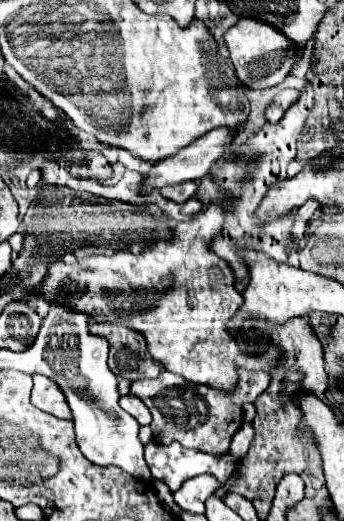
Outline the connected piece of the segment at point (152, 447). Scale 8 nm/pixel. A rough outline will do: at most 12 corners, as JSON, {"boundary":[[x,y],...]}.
{"boundary":[[178,442],[146,444],[152,478],[176,492],[204,472],[226,484],[236,468]]}

